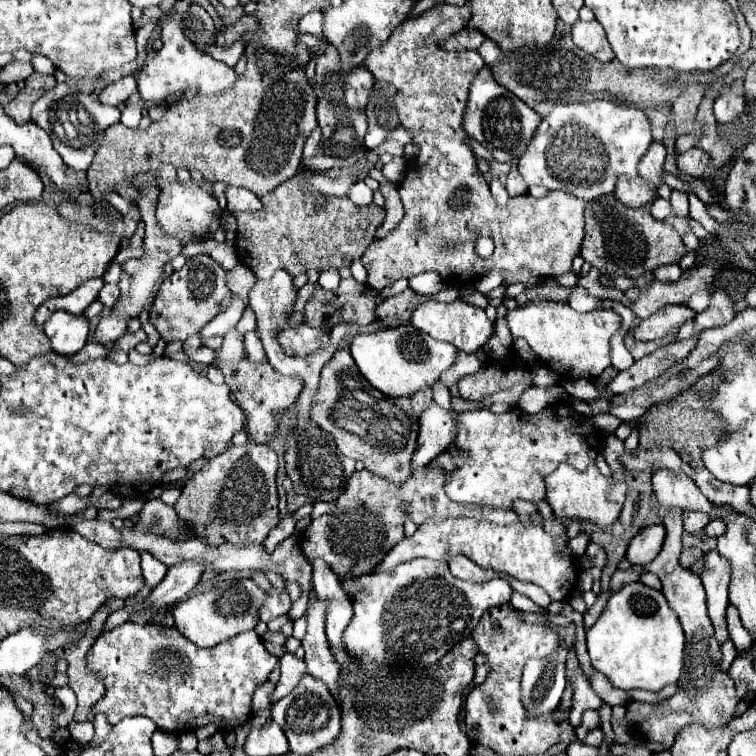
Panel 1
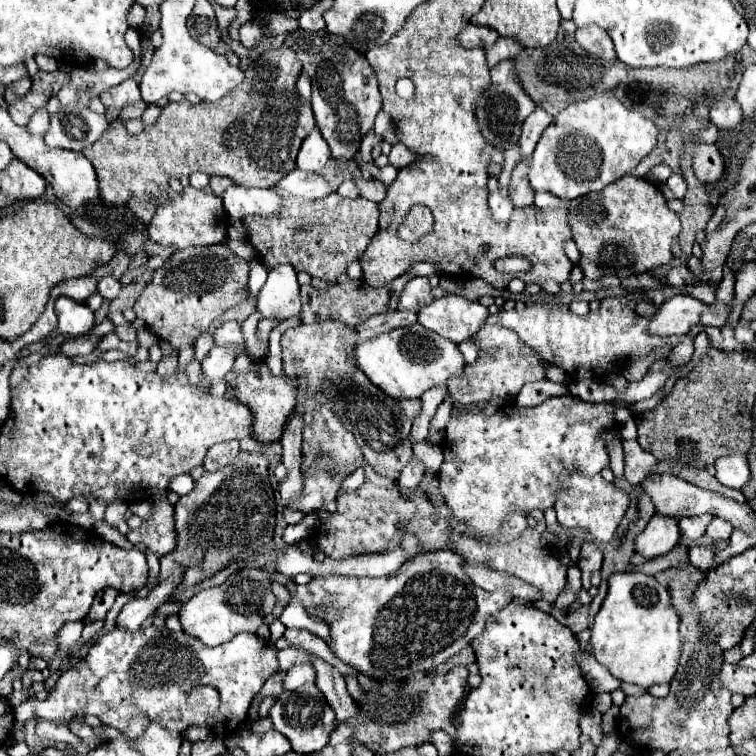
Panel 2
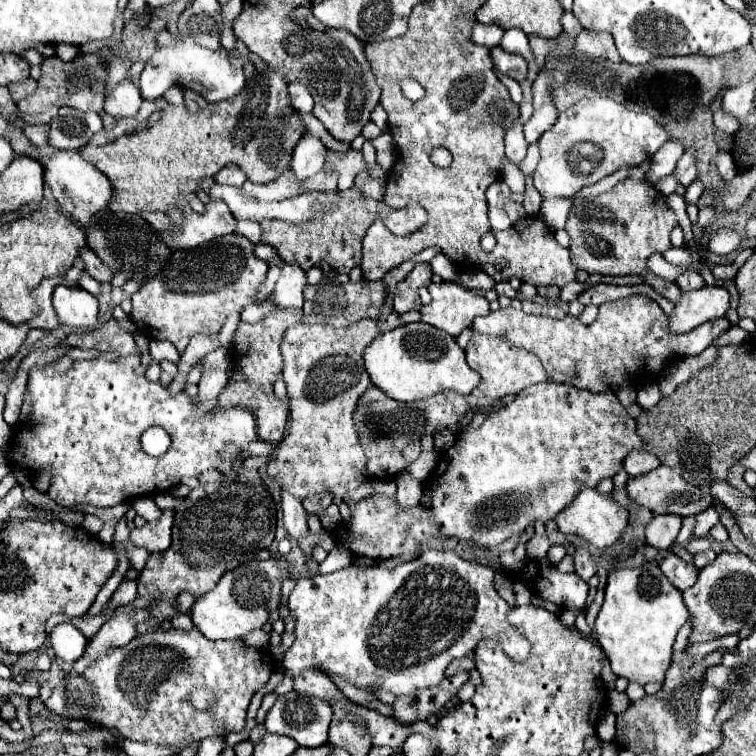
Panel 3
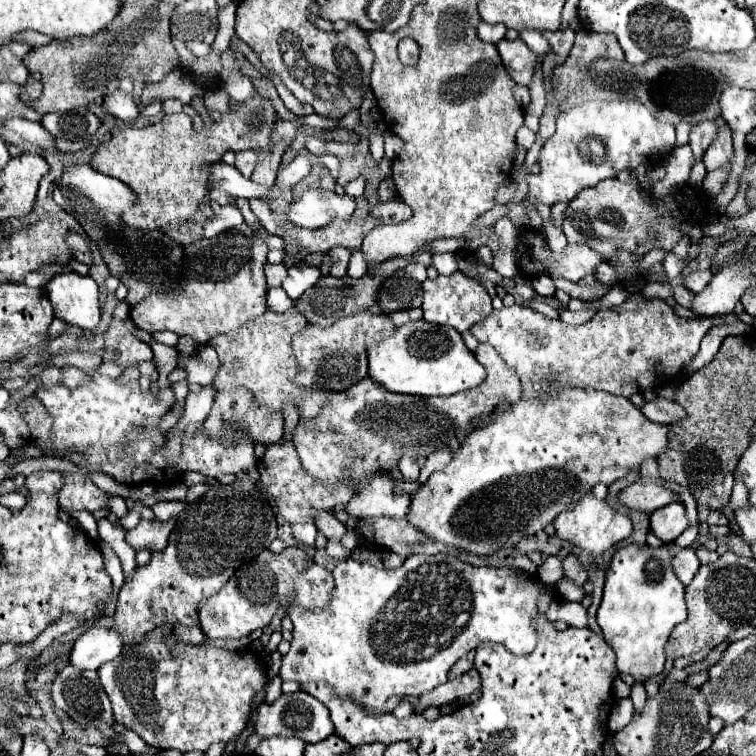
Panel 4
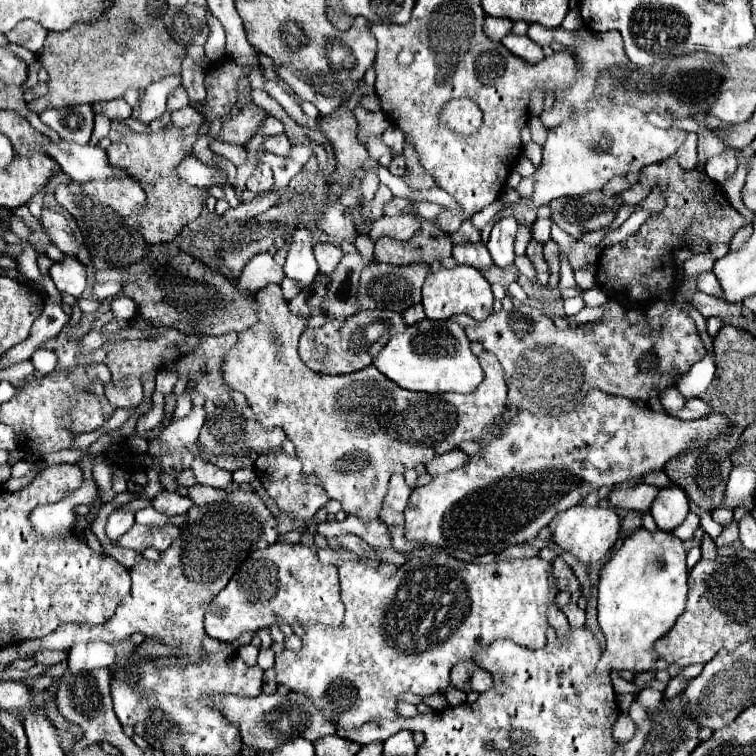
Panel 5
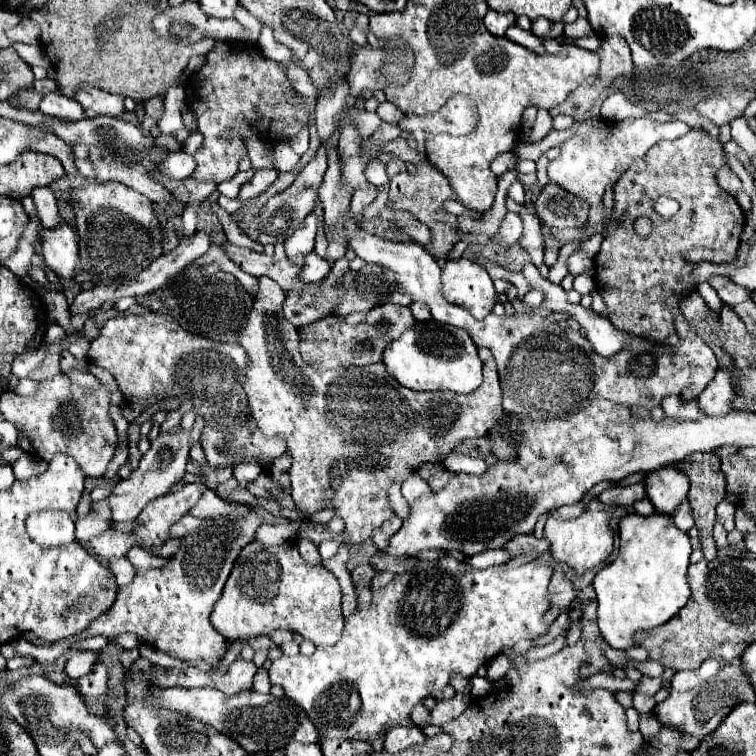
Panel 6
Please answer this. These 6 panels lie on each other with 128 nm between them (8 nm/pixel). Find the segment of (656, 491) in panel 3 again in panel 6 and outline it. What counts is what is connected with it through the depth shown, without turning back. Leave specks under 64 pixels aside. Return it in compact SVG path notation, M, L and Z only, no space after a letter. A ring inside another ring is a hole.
M632 484L632 486L612 486L604 490L598 500L602 504L616 504L616 506L632 506L636 500L646 498L646 486L644 484Z

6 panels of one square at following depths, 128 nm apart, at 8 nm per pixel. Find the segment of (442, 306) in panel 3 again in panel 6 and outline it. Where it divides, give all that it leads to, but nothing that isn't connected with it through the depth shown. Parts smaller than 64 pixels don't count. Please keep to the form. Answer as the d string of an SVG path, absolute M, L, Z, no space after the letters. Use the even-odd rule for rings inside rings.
M468 258L446 260L442 268L442 296L450 304L458 304L474 318L486 318L498 302L488 272Z

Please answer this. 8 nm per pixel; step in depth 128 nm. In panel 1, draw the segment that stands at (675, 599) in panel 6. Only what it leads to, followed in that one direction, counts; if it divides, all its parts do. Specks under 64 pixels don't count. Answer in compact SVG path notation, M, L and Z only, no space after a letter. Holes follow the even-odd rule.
M632 582L612 594L598 622L586 632L592 666L602 672L618 690L652 690L658 692L678 682L684 660L684 632L678 616L670 610L664 594Z

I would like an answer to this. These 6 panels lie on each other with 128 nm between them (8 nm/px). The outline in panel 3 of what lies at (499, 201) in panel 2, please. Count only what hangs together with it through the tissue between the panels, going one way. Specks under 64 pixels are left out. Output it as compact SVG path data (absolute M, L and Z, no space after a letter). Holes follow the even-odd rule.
M488 206L488 216L490 216L492 230L508 230L512 226L508 214L500 206Z

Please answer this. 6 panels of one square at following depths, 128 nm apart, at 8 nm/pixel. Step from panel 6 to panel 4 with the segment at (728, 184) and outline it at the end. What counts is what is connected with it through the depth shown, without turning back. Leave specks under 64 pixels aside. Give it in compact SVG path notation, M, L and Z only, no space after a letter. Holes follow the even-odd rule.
M724 124L724 126L718 126L718 136L704 154L704 166L706 170L714 170L722 164L728 164L730 156L732 156L732 132Z

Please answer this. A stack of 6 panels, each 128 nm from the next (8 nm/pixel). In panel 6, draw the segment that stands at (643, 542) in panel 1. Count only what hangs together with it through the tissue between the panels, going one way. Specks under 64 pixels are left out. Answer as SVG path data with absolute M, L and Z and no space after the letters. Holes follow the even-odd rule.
M674 466L650 472L644 484L646 484L646 494L654 504L656 512L664 516L672 516L672 512L686 500L690 488L688 478Z

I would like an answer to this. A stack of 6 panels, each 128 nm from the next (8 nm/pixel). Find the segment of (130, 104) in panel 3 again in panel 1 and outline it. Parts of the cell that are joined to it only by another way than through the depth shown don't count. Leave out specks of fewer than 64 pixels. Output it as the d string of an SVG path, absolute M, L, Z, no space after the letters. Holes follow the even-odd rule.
M126 76L126 78L106 86L100 92L100 102L102 104L110 104L110 106L118 106L118 104L126 102L132 92L136 92L136 78L134 76Z

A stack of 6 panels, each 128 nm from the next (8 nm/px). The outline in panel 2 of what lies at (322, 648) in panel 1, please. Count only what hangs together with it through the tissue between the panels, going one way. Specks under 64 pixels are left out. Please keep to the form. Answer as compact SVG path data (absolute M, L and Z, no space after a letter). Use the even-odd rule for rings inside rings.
M314 654L310 656L312 656L312 666L316 668L316 686L320 688L320 692L332 706L332 710L336 712L336 724L354 718L358 708L356 708L356 702L346 692L346 682L340 670Z

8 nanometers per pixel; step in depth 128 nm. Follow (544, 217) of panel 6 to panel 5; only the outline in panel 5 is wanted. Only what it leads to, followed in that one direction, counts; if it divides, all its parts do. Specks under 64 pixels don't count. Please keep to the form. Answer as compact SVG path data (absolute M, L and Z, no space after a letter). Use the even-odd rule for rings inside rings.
M604 190L550 202L552 222L576 240L584 234L610 228L620 206L622 200L616 198L616 194L606 194Z

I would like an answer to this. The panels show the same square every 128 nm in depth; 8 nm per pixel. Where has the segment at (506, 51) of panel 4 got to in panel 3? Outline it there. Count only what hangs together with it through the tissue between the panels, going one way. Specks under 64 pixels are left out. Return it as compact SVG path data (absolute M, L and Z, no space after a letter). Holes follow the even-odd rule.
M500 46L492 48L490 56L492 56L492 62L498 68L498 72L514 78L516 82L524 82L526 80L526 76L528 76L528 64L526 64L526 60L522 56L508 54Z

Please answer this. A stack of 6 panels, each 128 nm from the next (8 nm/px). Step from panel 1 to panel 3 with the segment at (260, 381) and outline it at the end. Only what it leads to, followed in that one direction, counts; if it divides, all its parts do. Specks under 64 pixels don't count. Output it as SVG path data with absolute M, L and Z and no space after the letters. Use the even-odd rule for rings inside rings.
M230 374L230 382L222 390L218 398L220 408L240 406L254 414L256 430L260 440L278 444L284 438L286 422L288 422L288 404L282 402L274 392L264 392L256 388L256 384L248 384L242 374Z

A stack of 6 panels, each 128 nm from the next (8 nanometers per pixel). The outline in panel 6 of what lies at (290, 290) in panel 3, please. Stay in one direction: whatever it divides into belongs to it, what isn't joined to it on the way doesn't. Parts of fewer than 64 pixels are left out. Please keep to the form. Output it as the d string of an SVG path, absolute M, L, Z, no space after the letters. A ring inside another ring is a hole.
M314 214L306 216L302 220L302 224L298 226L298 230L284 242L286 246L286 256L288 260L302 268L306 264L306 256L310 252L314 252L314 236L316 236L316 226L318 226L318 218Z

